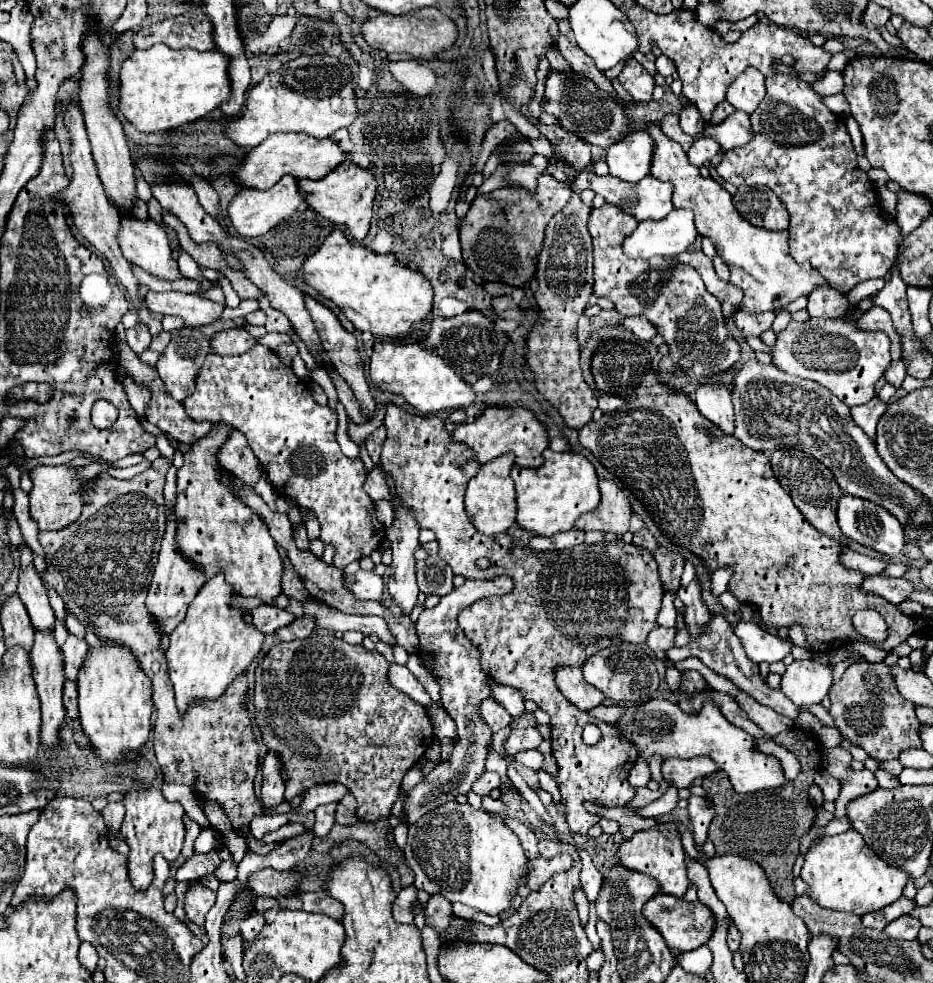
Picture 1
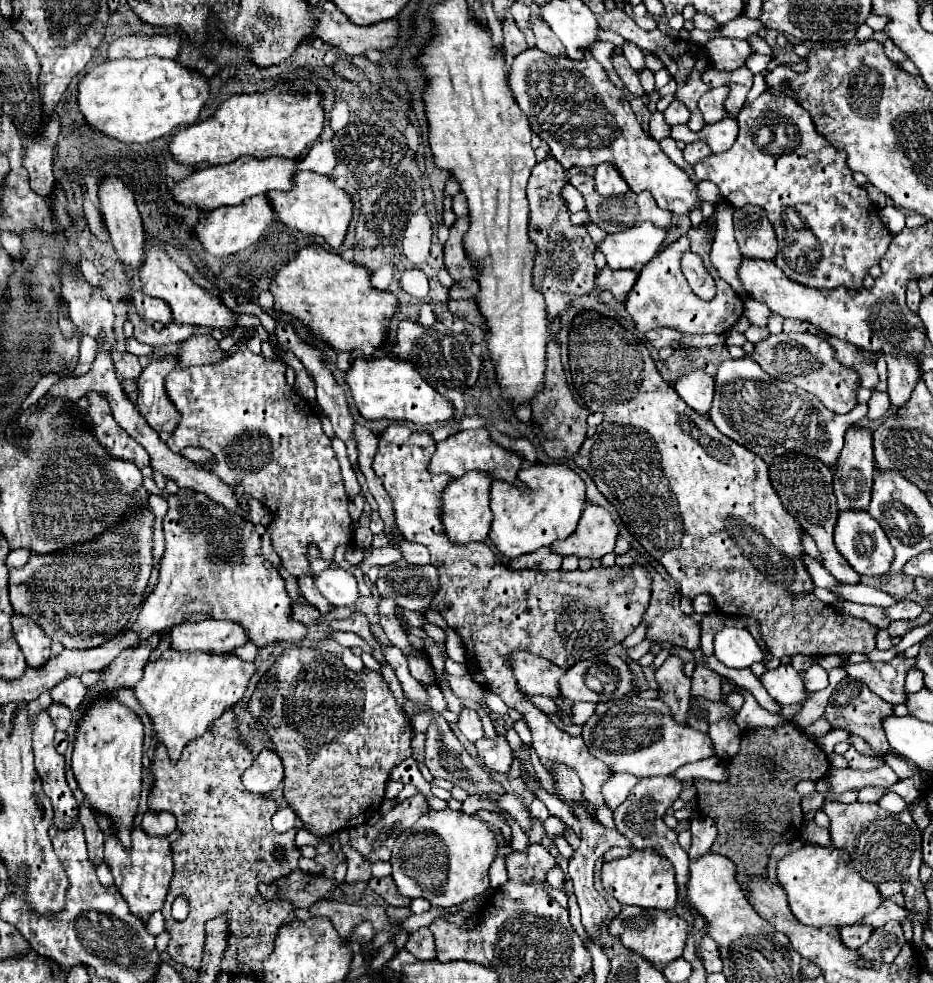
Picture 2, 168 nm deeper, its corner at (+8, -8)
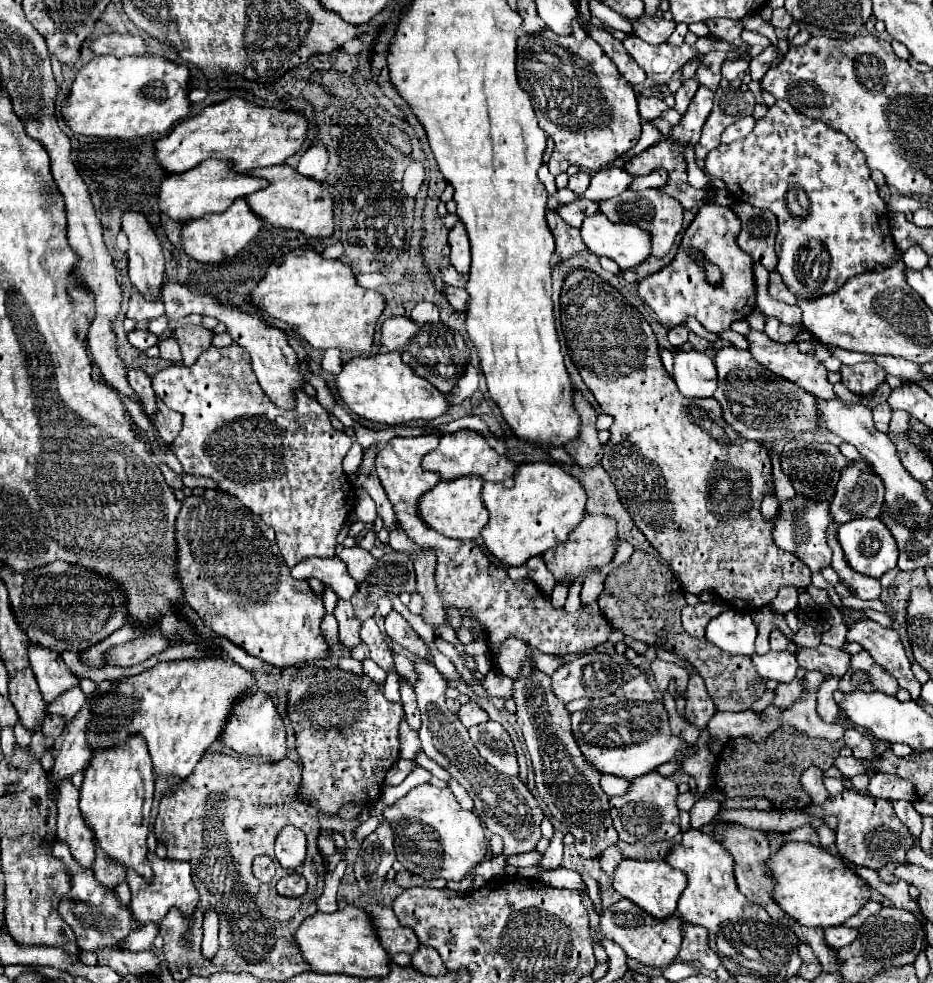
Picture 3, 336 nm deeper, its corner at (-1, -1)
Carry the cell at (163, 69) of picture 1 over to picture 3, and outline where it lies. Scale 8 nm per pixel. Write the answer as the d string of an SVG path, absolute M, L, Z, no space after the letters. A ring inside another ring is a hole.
M100 55L94 57L88 65L84 65L68 93L68 97L62 103L62 117L64 123L70 127L72 133L80 135L92 135L92 137L114 137L114 139L132 139L132 137L144 137L148 133L164 135L168 129L188 117L190 113L190 101L188 101L188 69L176 63L166 61L164 57L154 55L132 55L114 59L112 55Z

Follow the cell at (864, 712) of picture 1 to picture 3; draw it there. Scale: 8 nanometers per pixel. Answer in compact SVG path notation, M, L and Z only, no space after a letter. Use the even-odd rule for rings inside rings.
M860 651L852 655L850 669L840 681L840 691L884 691L888 695L896 695L898 683L870 657L868 651Z

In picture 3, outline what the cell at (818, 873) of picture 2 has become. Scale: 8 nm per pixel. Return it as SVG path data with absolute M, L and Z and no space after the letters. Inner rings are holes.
M786 843L766 861L766 869L774 879L772 899L804 927L836 927L848 917L856 915L866 901L870 889L854 871L850 871L840 857L812 843Z

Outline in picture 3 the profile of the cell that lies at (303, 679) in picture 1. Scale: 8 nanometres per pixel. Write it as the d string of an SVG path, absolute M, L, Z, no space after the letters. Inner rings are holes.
M316 669L314 675L292 681L288 691L288 715L296 731L296 749L304 767L298 789L302 799L310 801L324 815L336 815L348 801L364 803L380 797L386 771L400 757L398 725L404 715L402 705L388 701L382 689L366 675L358 677L342 669Z

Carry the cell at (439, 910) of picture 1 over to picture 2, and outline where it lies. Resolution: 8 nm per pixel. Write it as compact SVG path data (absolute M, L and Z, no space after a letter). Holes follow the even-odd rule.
M427 926L419 928L417 932L413 932L405 944L405 948L415 956L415 958L421 958L421 960L431 960L435 958L435 940L433 940L433 934Z

